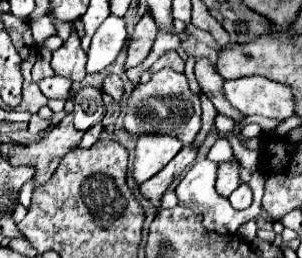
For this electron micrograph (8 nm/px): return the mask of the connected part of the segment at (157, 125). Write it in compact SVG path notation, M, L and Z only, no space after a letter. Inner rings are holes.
M169 67L153 73L149 83L139 83L123 101L125 117L123 129L129 135L171 135L177 137L183 145L191 145L193 137L201 129L201 103L199 97L189 91L187 77Z

